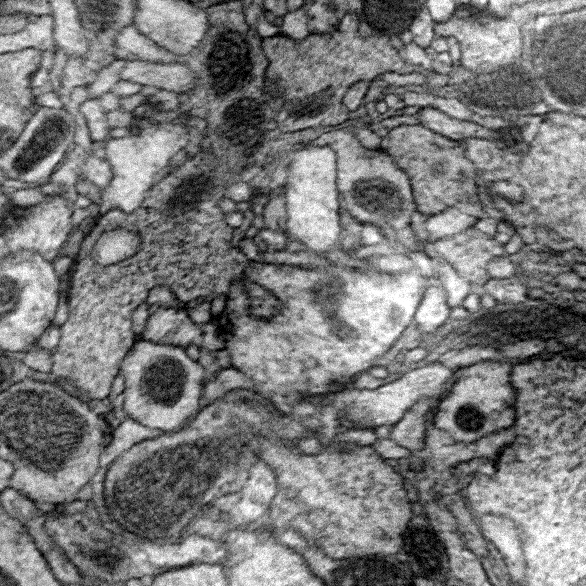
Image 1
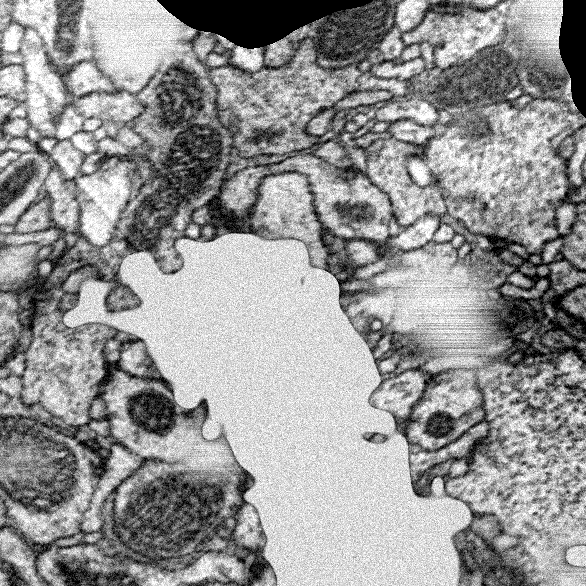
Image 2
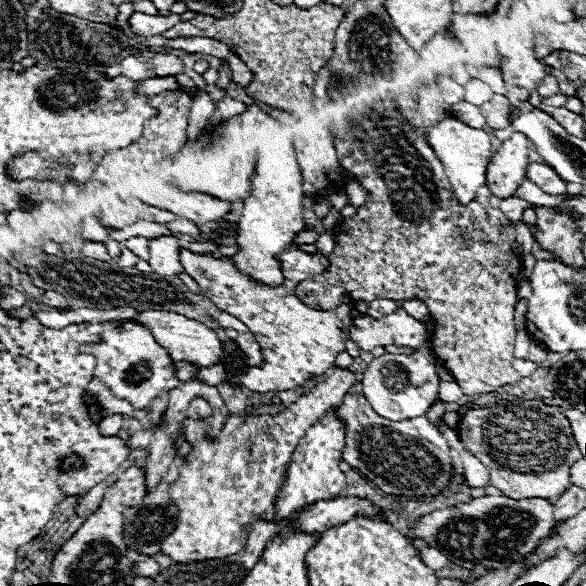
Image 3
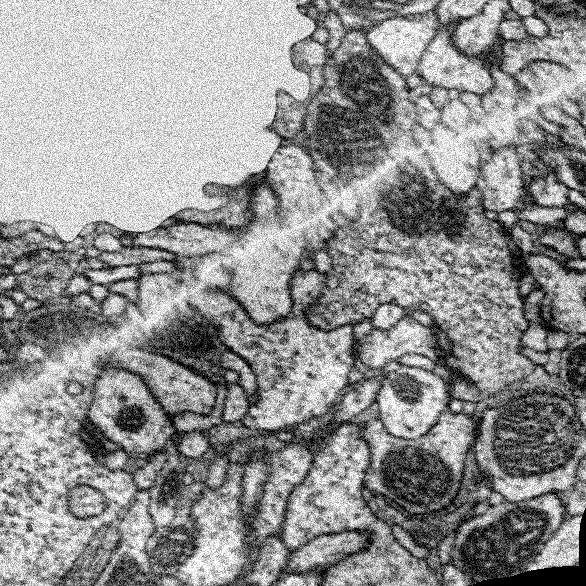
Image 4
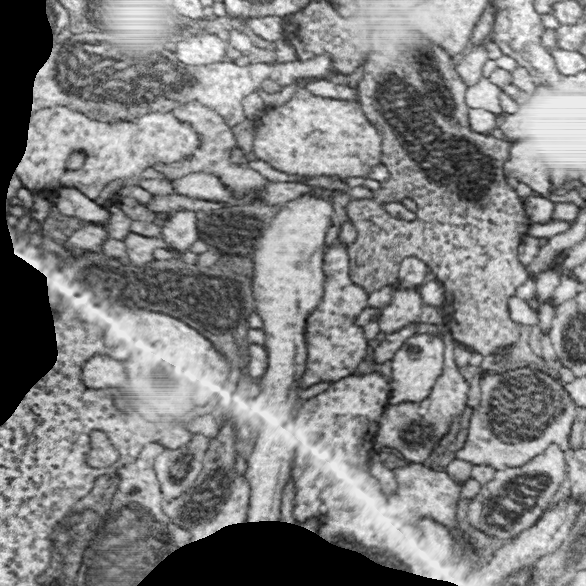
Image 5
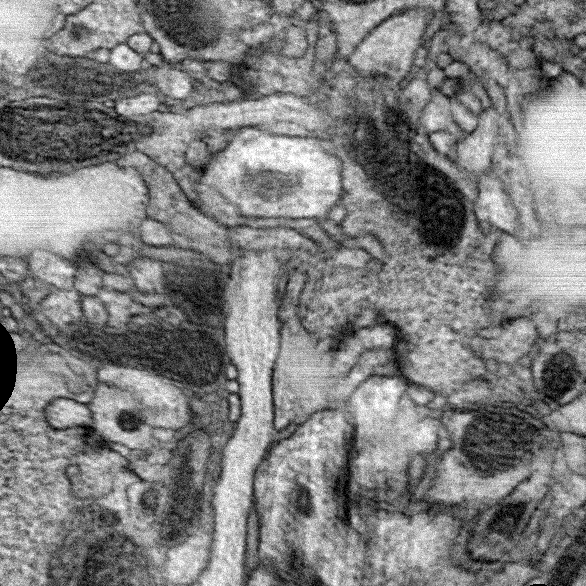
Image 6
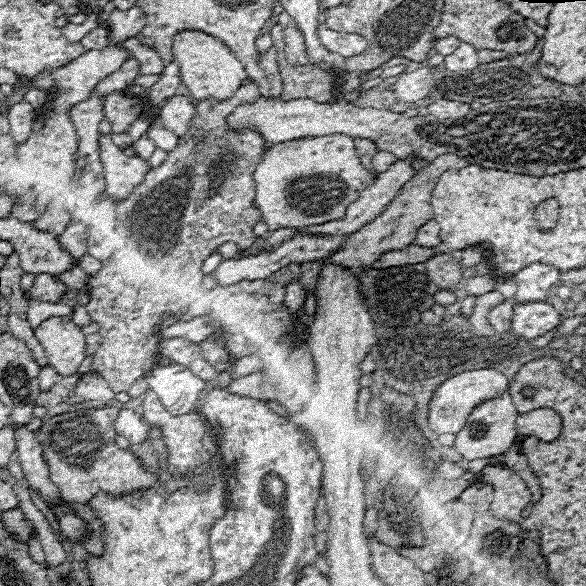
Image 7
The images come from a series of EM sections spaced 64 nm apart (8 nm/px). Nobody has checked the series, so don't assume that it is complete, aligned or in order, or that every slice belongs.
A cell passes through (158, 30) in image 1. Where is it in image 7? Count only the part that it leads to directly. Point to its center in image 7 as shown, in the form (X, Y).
(208, 69)

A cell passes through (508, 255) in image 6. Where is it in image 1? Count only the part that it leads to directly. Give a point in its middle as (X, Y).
(25, 280)

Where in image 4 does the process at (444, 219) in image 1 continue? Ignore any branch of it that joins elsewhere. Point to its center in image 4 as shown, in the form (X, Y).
(189, 241)

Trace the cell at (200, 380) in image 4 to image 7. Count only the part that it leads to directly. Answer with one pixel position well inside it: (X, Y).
(456, 397)

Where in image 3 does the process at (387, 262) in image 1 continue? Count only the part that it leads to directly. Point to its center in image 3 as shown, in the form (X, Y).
(147, 229)

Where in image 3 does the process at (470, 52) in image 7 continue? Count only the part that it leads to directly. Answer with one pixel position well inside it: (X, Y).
(144, 25)

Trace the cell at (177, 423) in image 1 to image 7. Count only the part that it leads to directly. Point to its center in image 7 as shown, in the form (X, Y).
(177, 388)

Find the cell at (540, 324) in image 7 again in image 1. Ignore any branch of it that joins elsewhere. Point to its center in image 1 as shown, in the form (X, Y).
(501, 267)

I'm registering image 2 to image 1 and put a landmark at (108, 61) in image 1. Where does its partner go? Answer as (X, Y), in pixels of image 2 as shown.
(73, 101)

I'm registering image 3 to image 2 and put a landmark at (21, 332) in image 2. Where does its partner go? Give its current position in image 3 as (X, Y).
(524, 305)

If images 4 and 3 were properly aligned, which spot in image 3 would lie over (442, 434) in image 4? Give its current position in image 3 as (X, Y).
(422, 424)

